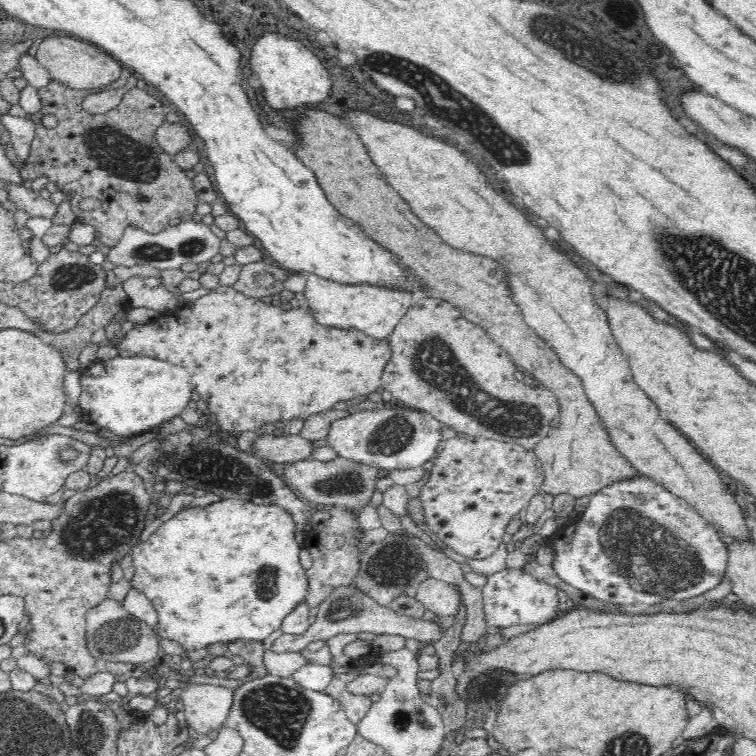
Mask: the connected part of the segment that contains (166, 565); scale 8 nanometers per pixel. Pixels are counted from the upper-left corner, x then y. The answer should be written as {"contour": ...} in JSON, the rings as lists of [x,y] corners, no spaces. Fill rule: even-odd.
{"contour":[[[226,498],[219,502],[212,502],[204,507],[196,506],[192,508],[180,509],[174,516],[165,522],[162,522],[154,532],[149,536],[145,543],[136,544],[130,551],[133,552],[134,574],[131,580],[138,590],[141,590],[154,606],[159,618],[157,634],[159,638],[165,637],[173,639],[183,646],[186,651],[194,650],[198,657],[208,643],[227,642],[235,639],[242,640],[260,640],[266,637],[273,637],[280,631],[280,620],[284,614],[291,612],[291,609],[305,598],[306,577],[302,565],[299,563],[298,554],[300,545],[296,541],[294,533],[295,522],[291,514],[281,506],[268,502],[268,504],[254,504],[249,500],[242,498]]]}

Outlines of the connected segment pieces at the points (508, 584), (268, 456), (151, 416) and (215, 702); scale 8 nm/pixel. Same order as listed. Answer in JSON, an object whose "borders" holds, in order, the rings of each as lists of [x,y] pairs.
{"borders":[[[[501,569],[488,574],[486,577],[486,584],[482,586],[482,600],[483,600],[483,613],[485,616],[485,621],[488,625],[493,625],[496,627],[507,627],[509,625],[515,625],[519,623],[540,623],[552,616],[556,616],[558,611],[556,610],[557,605],[557,588],[547,583],[543,583],[525,573],[524,570],[520,569]]],[[[264,434],[254,443],[255,453],[264,460],[274,463],[290,464],[302,460],[312,459],[314,454],[314,441],[302,436],[282,434],[275,437]]],[[[114,356],[108,360],[94,360],[88,368],[78,370],[80,397],[78,406],[86,420],[114,432],[138,434],[151,430],[176,415],[190,400],[190,384],[184,372],[170,362],[148,356]]],[[[194,683],[184,687],[179,695],[179,715],[195,735],[211,735],[224,723],[232,702],[232,689],[221,684]]]]}

